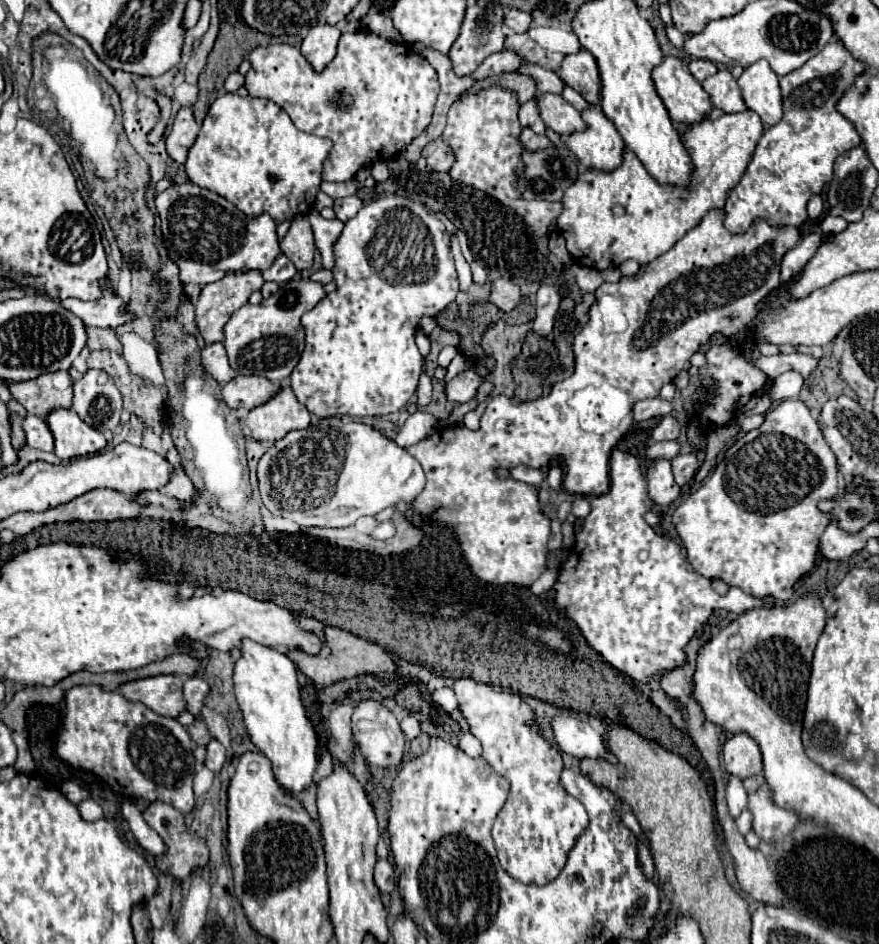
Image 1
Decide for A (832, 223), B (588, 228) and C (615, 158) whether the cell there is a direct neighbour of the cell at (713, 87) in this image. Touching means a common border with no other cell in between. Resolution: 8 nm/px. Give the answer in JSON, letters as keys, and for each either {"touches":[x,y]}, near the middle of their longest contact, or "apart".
{"A":"apart","B":{"touches":[735,112]},"C":"apart"}

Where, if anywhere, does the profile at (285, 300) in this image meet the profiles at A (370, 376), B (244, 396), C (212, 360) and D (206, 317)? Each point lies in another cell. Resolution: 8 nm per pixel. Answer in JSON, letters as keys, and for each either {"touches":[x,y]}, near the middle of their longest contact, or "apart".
{"A":{"touches":[304,335]},"B":{"touches":[261,376]},"C":{"touches":[228,358]},"D":{"touches":[229,319]}}

